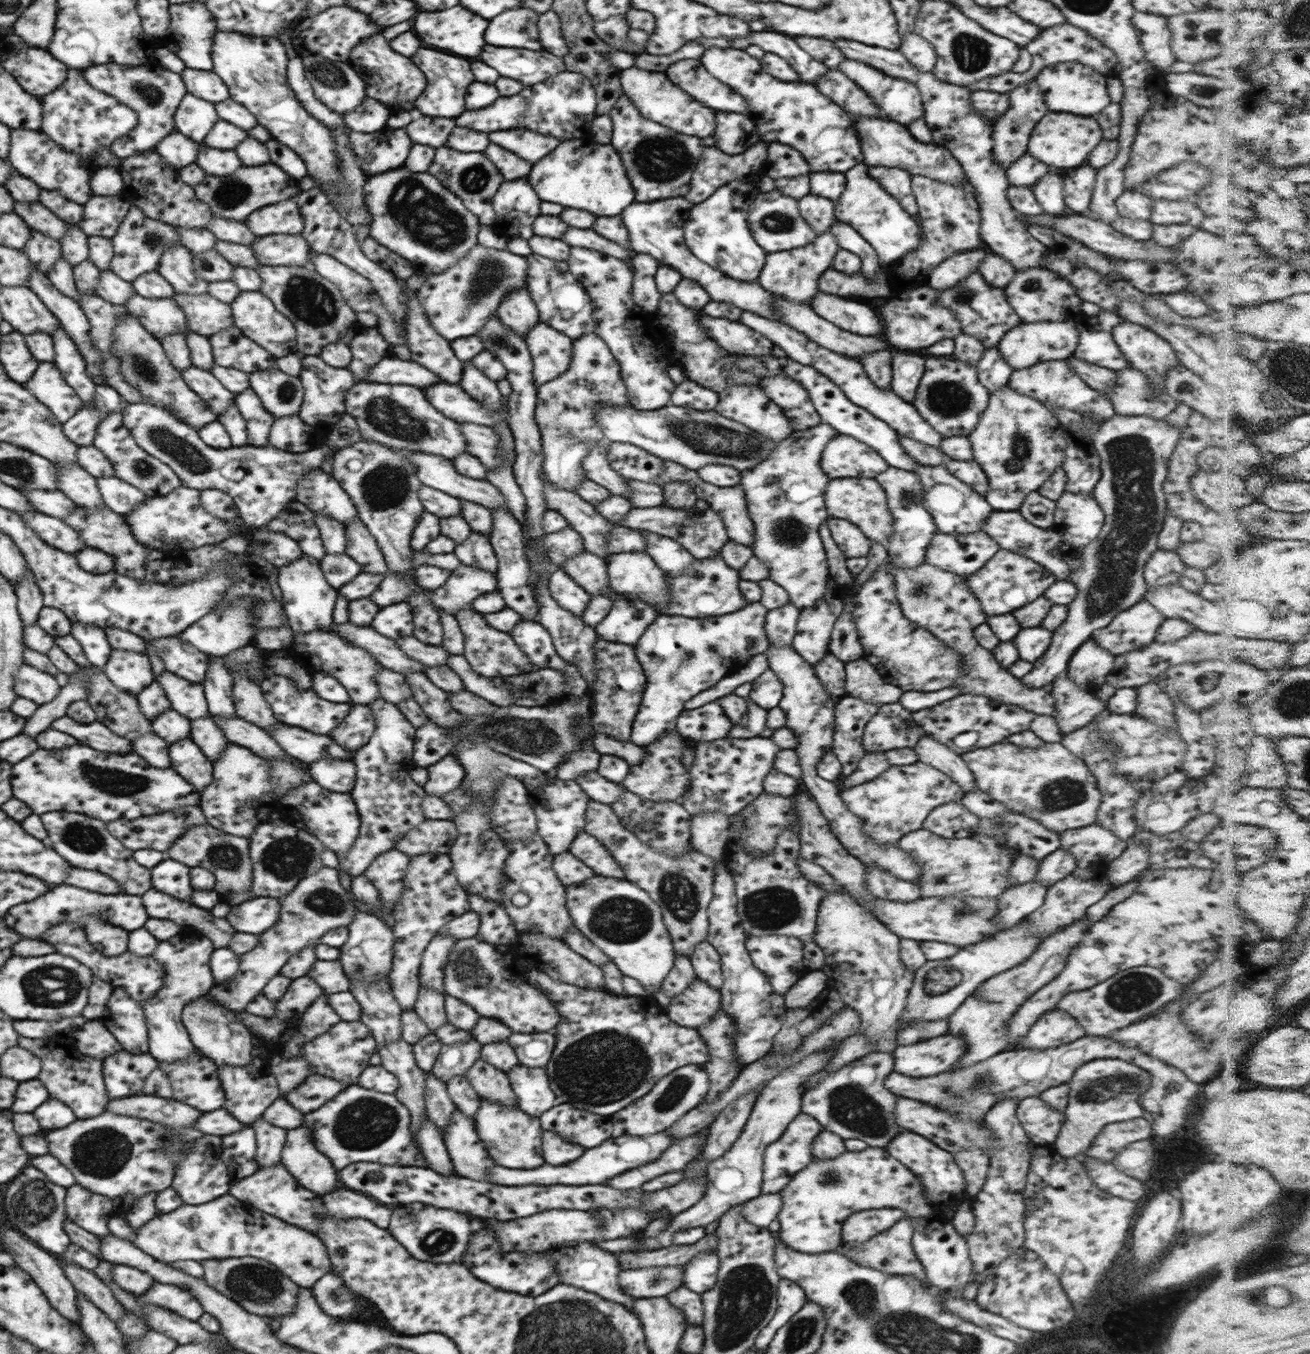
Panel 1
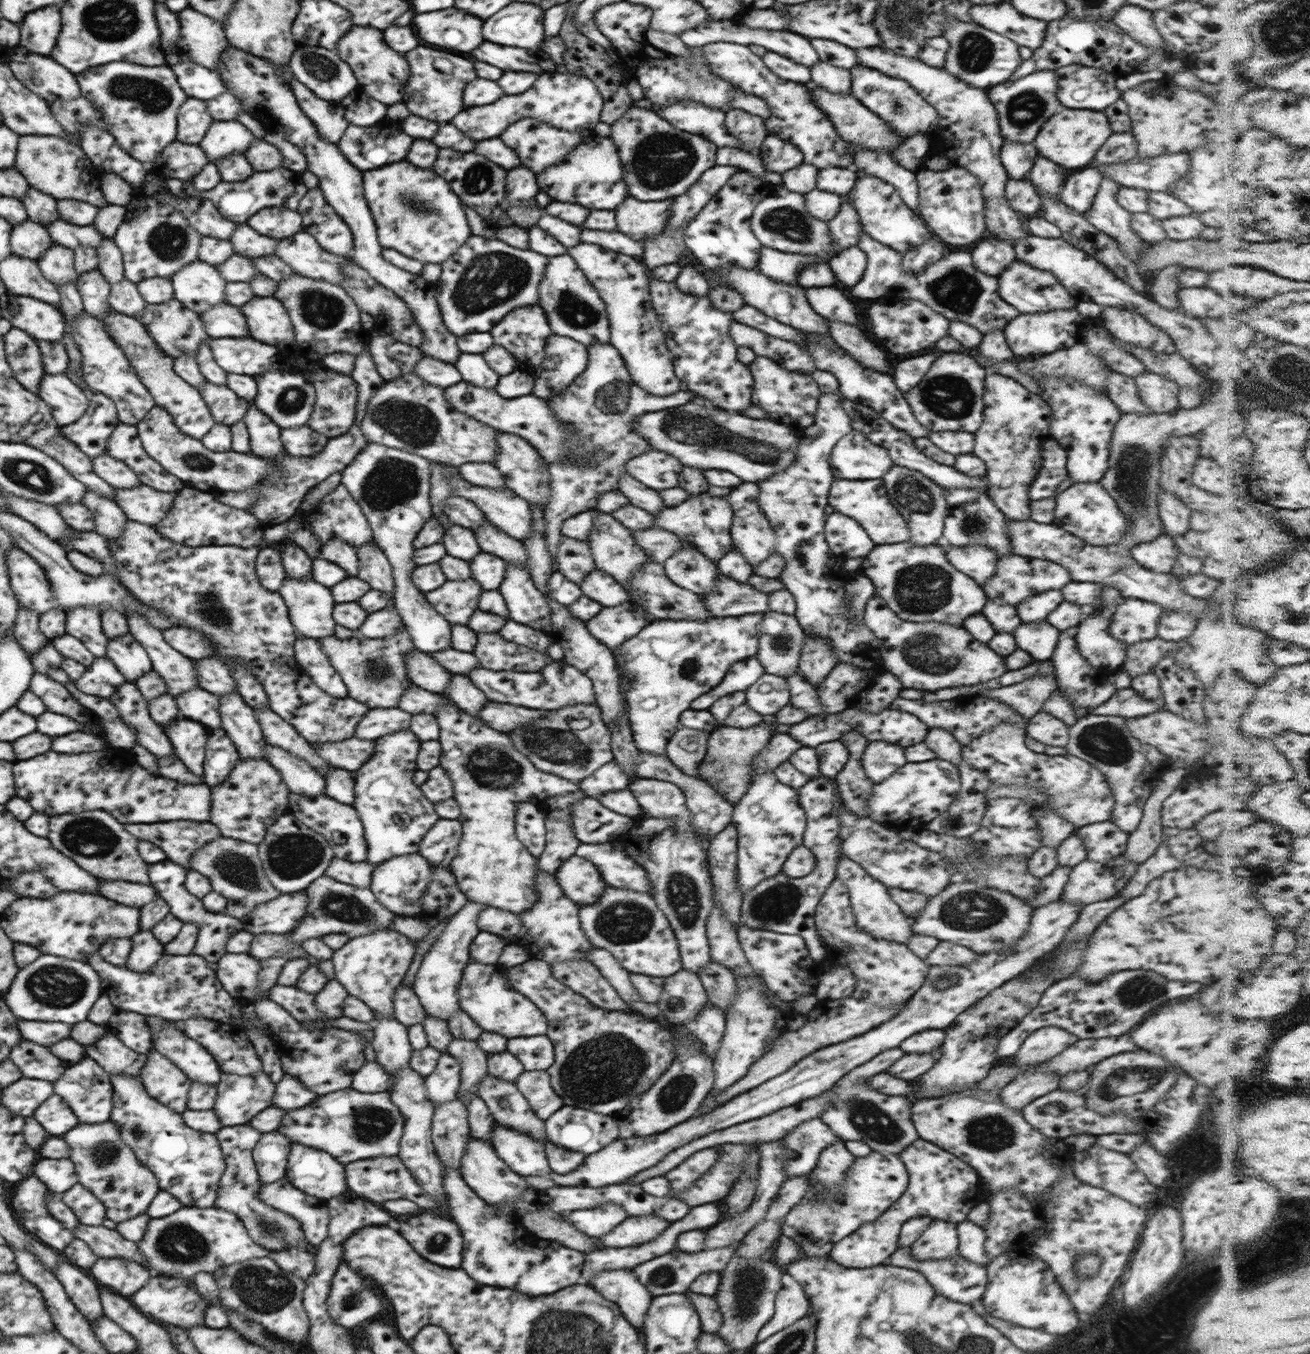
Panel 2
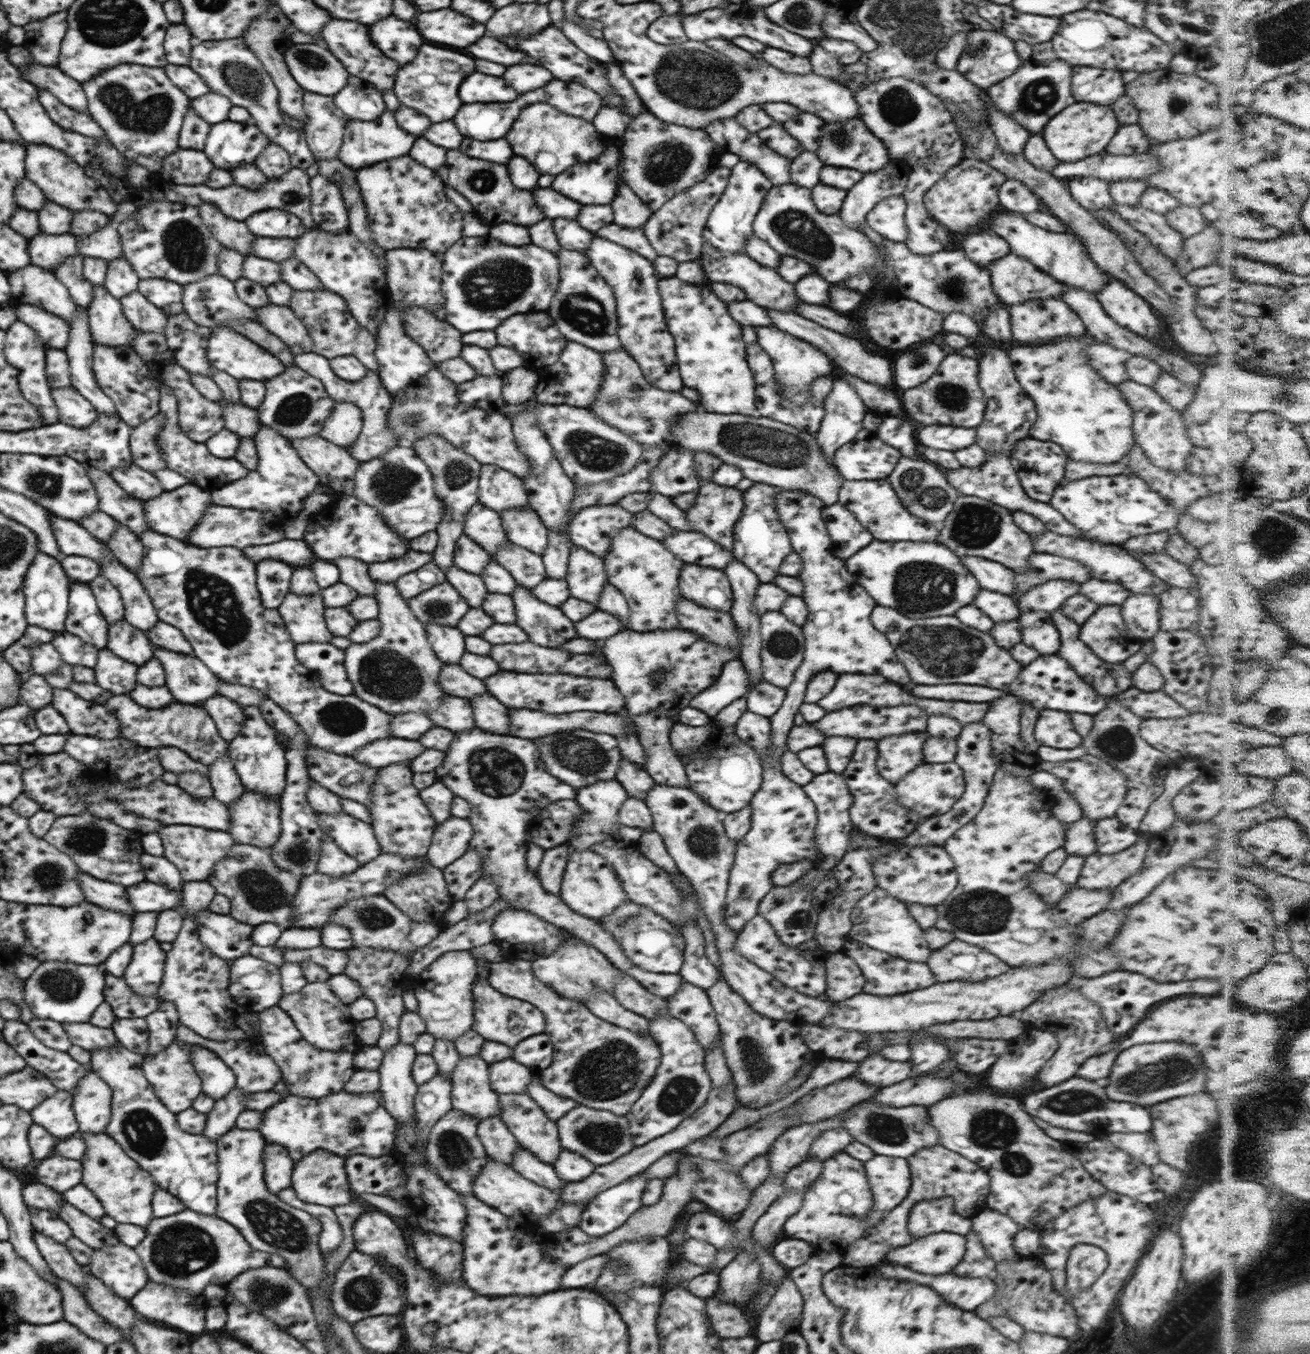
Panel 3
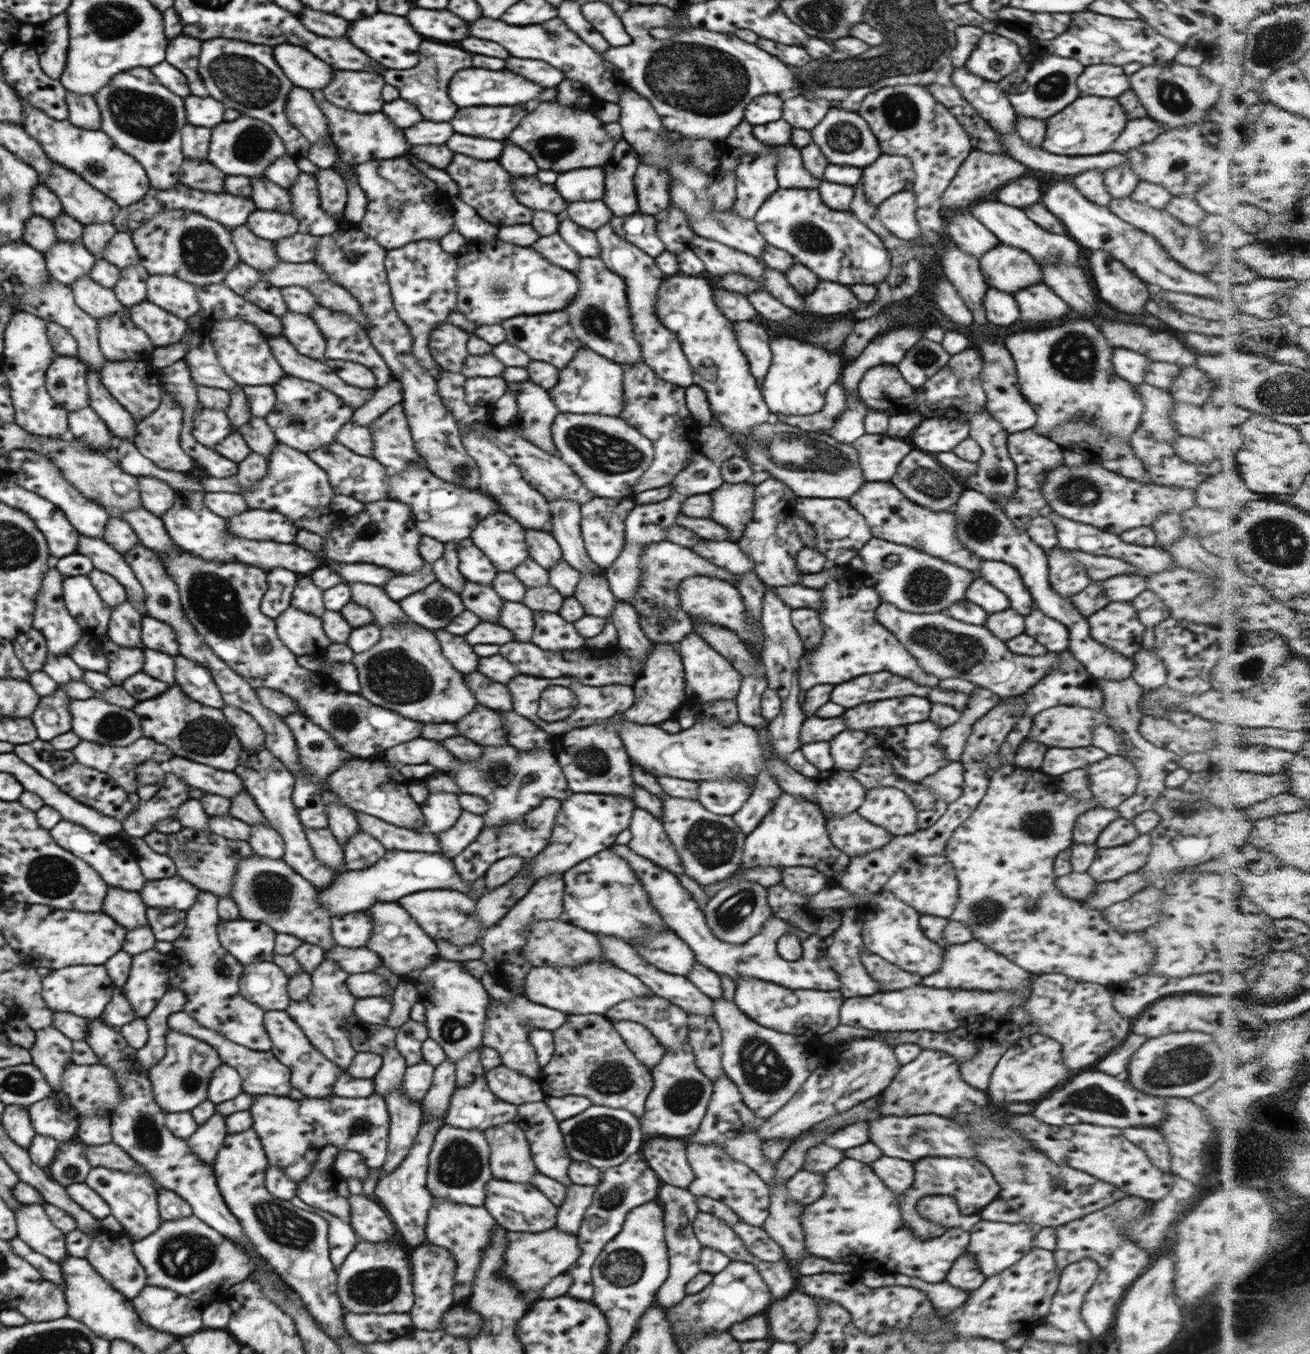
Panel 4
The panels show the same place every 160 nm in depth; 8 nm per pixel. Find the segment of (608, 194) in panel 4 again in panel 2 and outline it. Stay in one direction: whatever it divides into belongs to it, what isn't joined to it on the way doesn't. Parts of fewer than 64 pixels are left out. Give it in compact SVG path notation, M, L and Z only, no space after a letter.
M628 196L615 209L618 231L636 242L644 243L667 227L670 209L672 209L672 199L641 202Z

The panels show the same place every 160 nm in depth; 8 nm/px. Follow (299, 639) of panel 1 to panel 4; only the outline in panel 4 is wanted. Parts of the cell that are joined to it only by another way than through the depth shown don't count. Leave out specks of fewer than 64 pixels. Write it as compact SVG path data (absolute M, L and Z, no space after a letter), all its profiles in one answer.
M386 626L381 629L381 638L378 640L374 647L370 648L368 652L362 652L362 654L355 654L352 664L356 667L358 672L358 681L360 681L360 696L366 698L371 704L387 708L397 712L398 714L405 716L409 719L415 719L416 721L423 723L453 723L456 722L460 717L463 717L466 713L474 710L474 707L478 706L474 695L466 683L464 683L463 674L460 673L456 668L452 667L452 664L442 655L442 650L434 632L426 628L414 628L414 626Z

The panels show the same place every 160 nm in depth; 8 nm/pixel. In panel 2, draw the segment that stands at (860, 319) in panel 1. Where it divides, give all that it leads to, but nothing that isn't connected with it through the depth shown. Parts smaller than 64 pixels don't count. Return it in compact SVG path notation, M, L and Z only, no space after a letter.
M813 287L805 290L810 306L825 319L838 320L846 324L858 322L858 312L854 314L854 302L842 290L828 287Z

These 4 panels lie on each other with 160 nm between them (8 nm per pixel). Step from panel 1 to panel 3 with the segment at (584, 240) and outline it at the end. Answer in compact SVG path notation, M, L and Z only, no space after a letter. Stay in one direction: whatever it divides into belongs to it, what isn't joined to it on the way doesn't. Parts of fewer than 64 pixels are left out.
M611 223L593 232L594 235L629 248L650 261L657 257L657 252L644 236L643 228L624 228Z

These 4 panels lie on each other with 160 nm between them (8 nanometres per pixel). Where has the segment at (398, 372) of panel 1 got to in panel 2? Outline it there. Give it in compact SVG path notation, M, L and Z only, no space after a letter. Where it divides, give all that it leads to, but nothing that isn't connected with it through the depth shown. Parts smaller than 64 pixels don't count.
M424 357L419 360L414 365L413 373L422 378L424 382L434 386L438 385L444 389L462 381L462 375L454 364L430 357Z

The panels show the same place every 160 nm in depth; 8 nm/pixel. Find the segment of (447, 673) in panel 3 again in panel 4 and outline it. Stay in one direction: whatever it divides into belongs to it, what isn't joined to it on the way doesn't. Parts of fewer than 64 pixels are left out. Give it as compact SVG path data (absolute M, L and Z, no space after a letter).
M480 672L464 675L464 683L470 689L476 703L492 710L512 710L512 695L506 685L494 682Z

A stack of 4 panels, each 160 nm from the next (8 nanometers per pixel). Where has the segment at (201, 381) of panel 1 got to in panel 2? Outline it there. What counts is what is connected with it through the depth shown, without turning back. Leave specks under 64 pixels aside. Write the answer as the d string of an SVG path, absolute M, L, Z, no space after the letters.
M204 381L197 389L208 405L214 422L228 427L236 422L244 422L249 402L232 389L210 381Z

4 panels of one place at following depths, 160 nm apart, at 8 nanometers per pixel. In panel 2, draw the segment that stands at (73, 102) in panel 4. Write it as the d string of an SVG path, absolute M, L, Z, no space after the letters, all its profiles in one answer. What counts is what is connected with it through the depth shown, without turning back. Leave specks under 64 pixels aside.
M18 44L7 58L14 76L44 100L74 100L81 95L76 75L52 57L30 52Z

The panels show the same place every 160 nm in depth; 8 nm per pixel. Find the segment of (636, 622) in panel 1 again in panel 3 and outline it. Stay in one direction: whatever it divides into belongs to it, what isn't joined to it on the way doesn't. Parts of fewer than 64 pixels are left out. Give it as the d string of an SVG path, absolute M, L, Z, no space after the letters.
M596 609L590 616L574 623L579 637L590 640L606 640L624 629L616 616Z

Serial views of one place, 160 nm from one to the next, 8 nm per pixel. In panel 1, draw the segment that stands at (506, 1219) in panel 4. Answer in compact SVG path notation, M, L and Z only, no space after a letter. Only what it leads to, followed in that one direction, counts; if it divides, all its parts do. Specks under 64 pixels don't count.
M454 1110L450 1124L443 1134L453 1168L459 1177L489 1181L490 1168L496 1166L476 1133L474 1120Z

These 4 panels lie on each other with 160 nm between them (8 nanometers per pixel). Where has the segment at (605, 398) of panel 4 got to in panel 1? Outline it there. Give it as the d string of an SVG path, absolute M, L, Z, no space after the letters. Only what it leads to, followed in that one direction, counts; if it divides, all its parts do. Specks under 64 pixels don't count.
M538 321L526 333L525 341L533 362L533 380L536 386L550 382L569 365L572 356L572 339Z

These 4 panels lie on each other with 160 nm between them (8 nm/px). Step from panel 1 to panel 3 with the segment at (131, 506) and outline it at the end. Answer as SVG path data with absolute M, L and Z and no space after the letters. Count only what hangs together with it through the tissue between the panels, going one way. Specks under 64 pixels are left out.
M189 482L143 501L143 509L149 528L158 534L187 542L190 531L211 504L211 491L202 490Z

